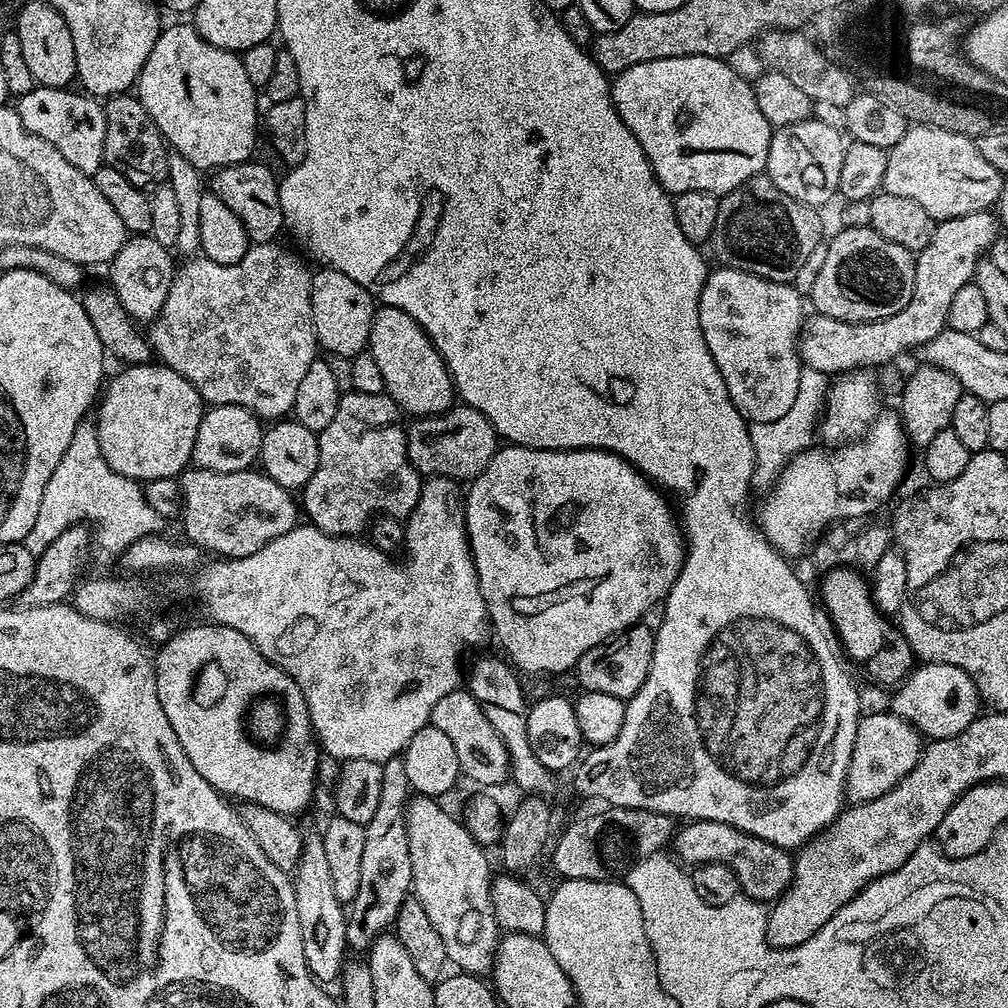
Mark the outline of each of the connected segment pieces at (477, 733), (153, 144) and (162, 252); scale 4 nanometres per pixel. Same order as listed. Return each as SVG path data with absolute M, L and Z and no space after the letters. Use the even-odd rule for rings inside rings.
M457 690L434 702L431 727L442 730L458 754L458 766L463 779L476 784L500 784L510 776L510 758L498 730L490 726L490 718L482 714L480 703L466 690Z
M121 94L109 96L103 101L106 118L106 142L104 143L104 164L118 170L125 178L130 178L134 186L151 190L167 181L169 145L164 136L154 126L146 106L142 106L139 96Z
M132 234L122 250L118 250L116 257L111 260L107 269L108 276L112 279L110 287L133 321L151 322L162 310L162 302L166 302L166 294L170 290L174 275L174 263L172 264L168 255L169 249L163 248L150 234Z

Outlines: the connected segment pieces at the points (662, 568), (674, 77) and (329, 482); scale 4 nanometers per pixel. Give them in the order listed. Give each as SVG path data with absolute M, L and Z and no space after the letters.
M508 444L507 446L497 447L494 458L490 458L490 462L486 466L486 470L482 470L482 474L478 474L475 480L467 485L466 495L464 496L464 525L468 531L468 548L472 551L472 561L476 567L478 574L478 586L482 590L482 598L486 602L486 610L488 611L488 622L491 631L494 633L494 640L504 647L503 655L521 673L524 672L564 672L575 669L578 658L582 658L582 654L586 654L586 650L590 650L590 646L598 646L598 642L609 640L615 632L624 632L632 625L643 621L646 610L650 610L650 606L661 603L667 597L668 591L674 586L674 582L680 577L680 571L684 565L684 553L686 551L686 541L682 535L682 529L678 523L677 517L674 515L673 505L668 505L669 497L657 485L653 484L647 476L639 472L629 460L623 460L621 456L615 456L612 452L603 452L601 448L571 448L570 450L542 450L541 448L523 448L521 444Z
M675 56L674 58L658 58L654 62L638 62L638 66L630 66L626 70L615 73L610 84L612 90L612 101L626 126L638 138L658 182L670 194L689 192L690 190L702 190L703 192L713 192L716 197L721 197L725 192L734 190L742 186L751 176L761 175L768 167L768 151L772 141L774 131L771 124L762 118L762 110L758 110L756 94L751 83L748 84L742 77L736 76L734 69L719 56Z
M345 392L341 395L338 402L338 410L334 414L334 418L330 422L330 426L326 426L326 430L322 430L318 433L318 466L314 470L314 474L310 478L310 482L306 482L302 489L302 512L309 516L311 527L322 530L326 534L331 536L356 536L363 533L368 527L369 520L373 516L385 512L390 516L399 516L401 518L407 518L408 515L414 510L414 506L418 504L418 498L420 497L420 489L422 487L422 477L419 472L413 468L412 464L408 460L408 435L406 433L405 421L400 421L402 418L402 411L384 392L378 394L362 394L361 392Z

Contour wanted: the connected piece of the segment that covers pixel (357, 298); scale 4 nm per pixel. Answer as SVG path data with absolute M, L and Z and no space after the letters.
M321 267L312 277L312 321L317 345L325 353L357 356L368 347L374 311L374 297L354 278L346 278L333 268Z

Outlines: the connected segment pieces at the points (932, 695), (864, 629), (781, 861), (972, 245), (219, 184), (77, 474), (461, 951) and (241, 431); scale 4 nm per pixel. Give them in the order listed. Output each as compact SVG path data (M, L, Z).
M921 663L891 693L890 710L910 722L929 741L954 738L982 712L982 701L970 674L958 666Z
M855 567L852 568L832 568L825 576L823 573L818 584L818 589L820 588L818 600L824 611L828 613L843 655L849 661L867 662L882 647L889 625L886 623L886 617L877 610L876 604L872 601L869 581L865 577L863 580L859 576L861 573Z
M693 820L677 827L670 841L670 852L684 866L725 864L735 874L740 892L753 900L775 902L792 884L794 856L789 849L774 846L757 836L747 836L726 822Z
M991 211L962 214L958 218L939 221L934 230L934 238L930 238L930 243L915 257L916 289L910 302L906 302L906 306L902 306L902 310L898 310L898 314L890 314L884 320L863 320L857 324L830 318L817 311L805 315L800 322L799 337L795 343L801 365L804 368L813 368L825 374L843 374L872 366L868 364L888 364L891 360L898 359L903 352L910 351L911 348L912 351L918 350L926 342L930 342L930 338L934 338L939 332L944 331L950 314L951 299L962 286L973 283L976 267L985 259L986 253L992 247L997 235L998 220Z
M256 163L231 164L225 168L215 169L211 173L212 180L210 176L210 192L211 195L222 198L222 202L226 202L226 206L230 206L234 214L238 214L252 244L271 244L284 228L280 185L278 176L275 176L266 165Z
M81 422L78 430L74 430L74 438L70 438L62 462L54 466L54 474L50 474L50 482L46 482L46 490L42 490L38 518L34 518L34 526L30 526L30 534L26 534L22 542L32 556L41 556L58 534L81 522L87 522L94 529L97 545L116 554L124 553L131 544L138 542L138 538L157 535L162 525L162 518L154 506L146 502L143 487L110 470L106 458L102 458L96 426L92 422Z
M413 795L404 809L406 818L406 842L410 844L410 870L414 898L426 910L426 918L434 922L434 930L442 937L449 961L457 964L464 974L484 974L491 969L496 945L502 935L492 913L492 882L494 872L488 869L485 849L469 834L459 819L456 820L443 808L439 799L431 796Z
M217 404L204 413L198 422L198 435L194 438L192 464L211 472L247 472L260 459L260 447L265 425L259 416L242 406Z

